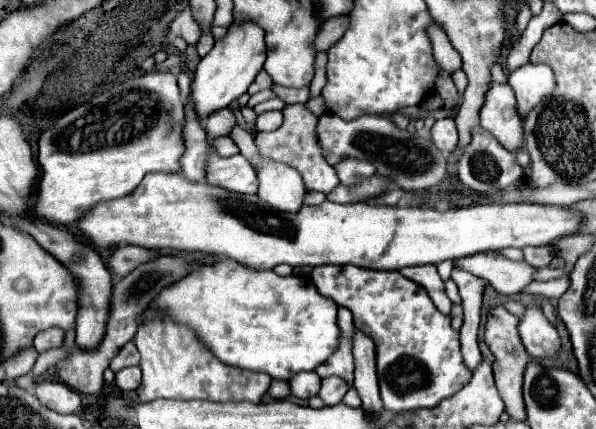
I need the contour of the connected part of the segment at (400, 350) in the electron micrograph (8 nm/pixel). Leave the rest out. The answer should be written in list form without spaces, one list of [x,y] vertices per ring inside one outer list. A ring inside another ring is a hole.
[[[320,265],[312,271],[312,281],[324,297],[334,299],[340,307],[346,307],[354,315],[354,325],[360,327],[376,343],[380,395],[384,409],[392,413],[414,411],[422,407],[436,407],[442,399],[454,395],[470,377],[472,371],[462,365],[458,331],[450,325],[450,315],[440,313],[424,287],[412,283],[398,271],[374,271],[356,265]]]

